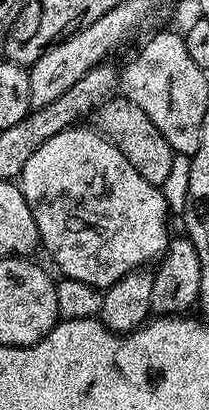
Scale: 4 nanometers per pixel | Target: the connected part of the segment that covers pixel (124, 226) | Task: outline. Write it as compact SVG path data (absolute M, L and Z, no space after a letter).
M74 126L55 134L55 138L47 138L47 142L31 154L27 166L23 166L19 187L41 235L40 247L53 255L61 274L104 290L119 282L123 274L159 261L169 245L171 232L165 221L167 207L162 189L148 184L139 170L135 170L135 166L131 166L131 162L127 162L121 151L96 127L81 127L85 126Z

